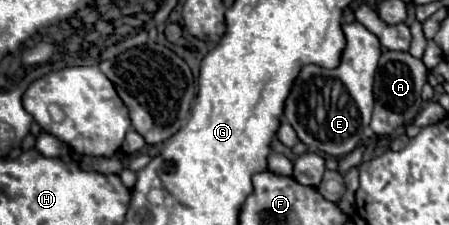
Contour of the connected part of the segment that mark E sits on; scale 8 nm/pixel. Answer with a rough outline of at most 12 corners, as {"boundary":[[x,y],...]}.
{"boundary":[[343,24],[341,66],[305,66],[285,102],[299,140],[357,148],[381,44]]}

